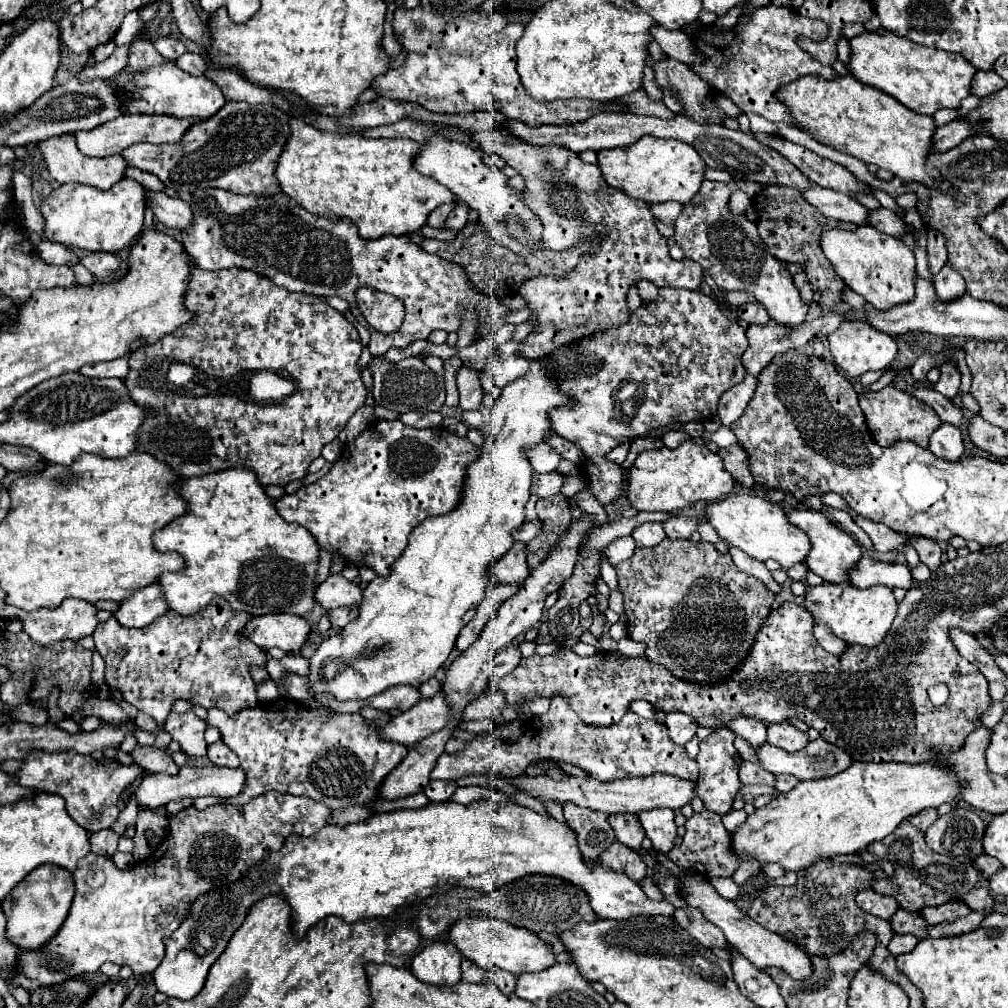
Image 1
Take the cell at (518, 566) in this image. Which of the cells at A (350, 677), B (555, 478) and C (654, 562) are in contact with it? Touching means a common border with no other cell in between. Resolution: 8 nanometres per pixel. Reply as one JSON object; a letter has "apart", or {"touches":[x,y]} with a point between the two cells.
{"A":{"touches":[495,560]},"B":"apart","C":"apart"}

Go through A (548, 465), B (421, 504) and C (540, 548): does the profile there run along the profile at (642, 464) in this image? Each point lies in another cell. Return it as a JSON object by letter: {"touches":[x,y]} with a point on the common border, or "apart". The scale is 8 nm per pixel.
{"A":"apart","B":"apart","C":"apart"}

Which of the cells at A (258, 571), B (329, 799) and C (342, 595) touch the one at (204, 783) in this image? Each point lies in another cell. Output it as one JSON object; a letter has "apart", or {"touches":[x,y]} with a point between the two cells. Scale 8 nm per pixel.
{"A":"apart","B":{"touches":[245,783]},"C":"apart"}

